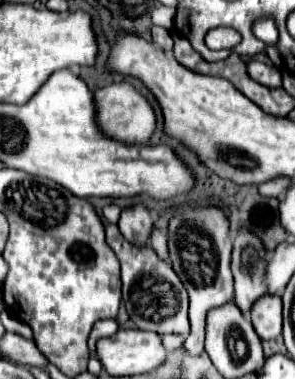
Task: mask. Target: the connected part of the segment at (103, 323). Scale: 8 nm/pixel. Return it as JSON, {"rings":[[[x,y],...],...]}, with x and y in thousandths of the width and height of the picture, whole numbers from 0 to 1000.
{"rings":[[[342,842],[342,847],[329,847],[329,852],[315,858],[308,884],[302,884],[302,921],[308,921],[308,931],[322,931],[322,905],[329,905],[329,894],[342,894],[342,889],[376,889],[383,879],[397,879],[397,868],[403,868],[403,858],[397,858],[390,842]]]}

